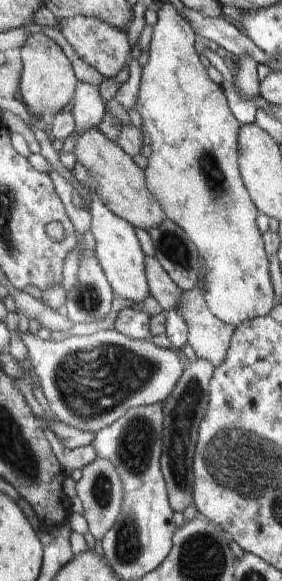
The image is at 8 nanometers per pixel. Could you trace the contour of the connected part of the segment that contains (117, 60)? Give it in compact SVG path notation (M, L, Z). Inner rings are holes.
M79 16L69 17L68 19L59 19L59 30L63 37L73 50L85 63L97 69L105 78L115 77L125 66L130 55L135 55L136 52L131 50L128 41L127 32L113 29L95 17Z

